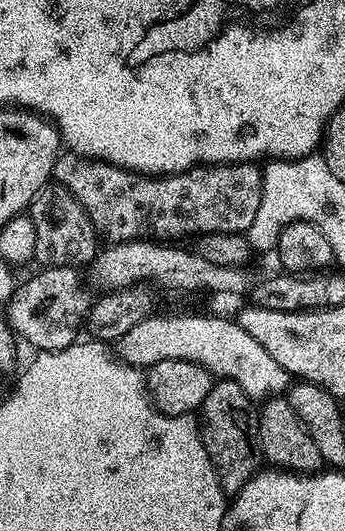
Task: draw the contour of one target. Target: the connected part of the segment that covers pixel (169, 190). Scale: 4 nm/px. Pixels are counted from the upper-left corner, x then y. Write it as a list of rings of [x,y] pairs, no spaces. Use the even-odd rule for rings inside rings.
[[[60,152],[55,160],[54,184],[65,187],[81,203],[89,223],[93,223],[96,234],[104,242],[116,245],[122,241],[154,239],[160,243],[179,243],[182,237],[198,239],[204,233],[242,233],[257,219],[257,207],[261,207],[263,171],[255,163],[232,163],[230,165],[196,165],[184,173],[148,175],[122,169],[109,161],[94,161],[79,153]]]

